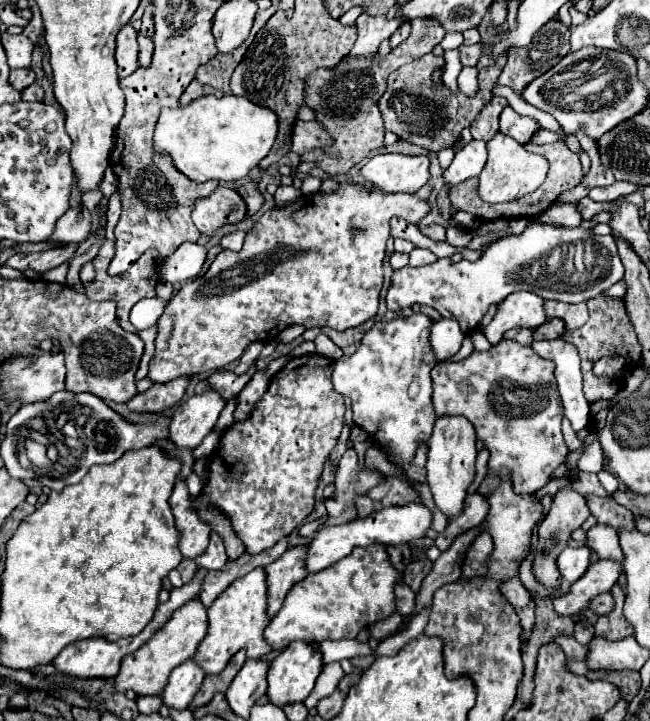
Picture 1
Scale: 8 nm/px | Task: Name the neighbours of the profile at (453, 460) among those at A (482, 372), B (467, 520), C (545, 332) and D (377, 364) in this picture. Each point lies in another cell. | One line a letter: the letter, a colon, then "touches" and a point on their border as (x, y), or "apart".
A: touches (463, 417)
B: touches (464, 509)
C: apart
D: touches (432, 431)

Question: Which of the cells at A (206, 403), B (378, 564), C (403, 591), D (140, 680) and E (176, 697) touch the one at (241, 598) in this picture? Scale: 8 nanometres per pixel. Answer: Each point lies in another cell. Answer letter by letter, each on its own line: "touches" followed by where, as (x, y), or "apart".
A: apart
B: touches (265, 636)
C: apart
D: touches (205, 634)
E: touches (200, 666)

